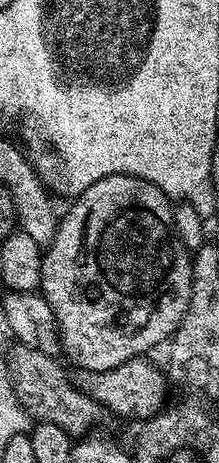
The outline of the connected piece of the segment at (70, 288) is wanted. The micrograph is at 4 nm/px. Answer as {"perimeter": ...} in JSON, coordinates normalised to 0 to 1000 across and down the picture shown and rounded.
{"perimeter":[[[566,374],[489,376],[475,387],[361,413],[342,428],[347,438],[297,462],[288,456],[283,469],[260,477],[247,518],[201,540],[178,633],[201,637],[247,674],[288,762],[311,762],[352,782],[365,799],[516,799],[575,786],[603,773],[671,767],[671,756],[694,756],[708,747],[740,745],[744,749],[831,700],[877,637],[868,549],[804,514],[804,497],[785,490],[790,438],[726,404],[667,384],[621,384]]]}

